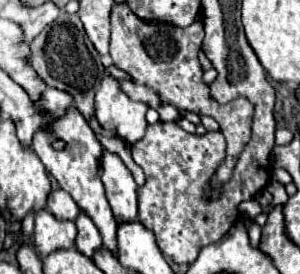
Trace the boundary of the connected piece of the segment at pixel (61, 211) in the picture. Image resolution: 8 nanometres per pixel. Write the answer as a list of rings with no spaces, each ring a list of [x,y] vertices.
[[[57,189],[57,191],[49,193],[47,211],[51,211],[55,215],[55,219],[67,219],[67,221],[75,221],[77,215],[79,215],[77,203],[63,189]]]

